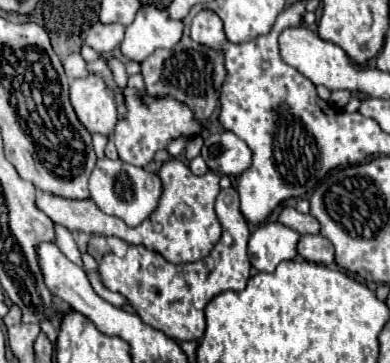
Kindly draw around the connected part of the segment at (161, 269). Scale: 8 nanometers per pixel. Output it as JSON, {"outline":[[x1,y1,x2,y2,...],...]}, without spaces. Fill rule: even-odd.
{"outline":[[233,187,221,189,215,201,215,211,223,227,223,237,213,251,195,263,169,263,157,251,143,245,129,245,123,257,105,253,99,261,101,283,129,299,143,323,165,333,173,341,199,341,205,333,205,305,223,291,243,291,249,279,249,225,239,211,239,195]]}

